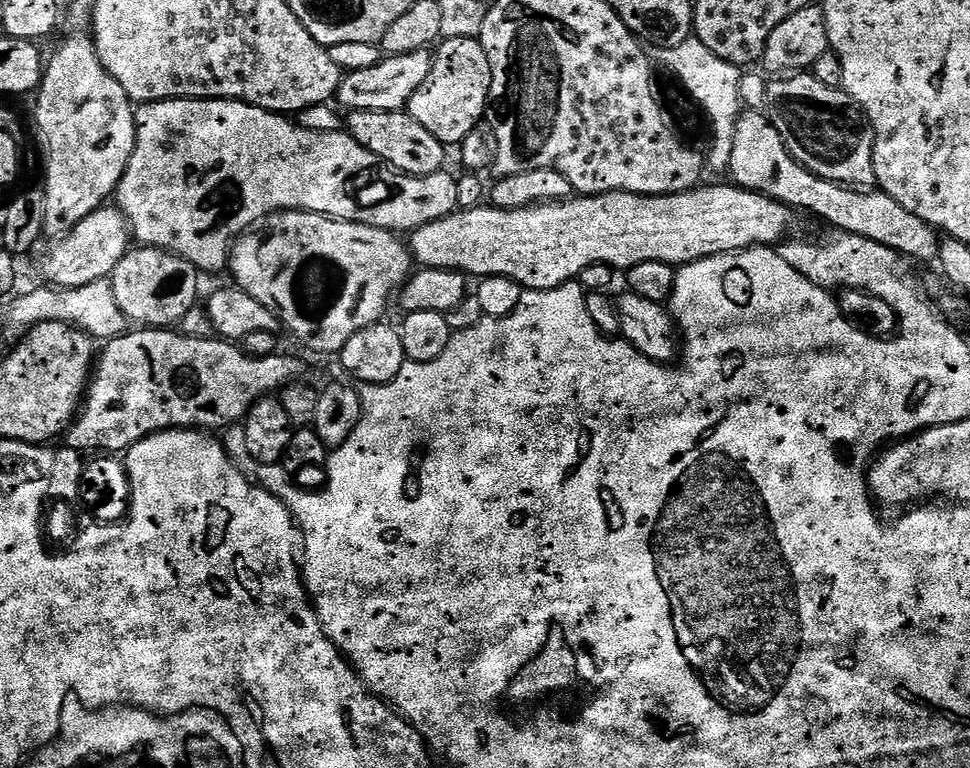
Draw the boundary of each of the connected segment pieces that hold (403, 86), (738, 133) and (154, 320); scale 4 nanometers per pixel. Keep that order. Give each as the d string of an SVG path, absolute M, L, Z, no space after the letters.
M428 50L401 56L385 55L384 59L379 60L374 66L341 75L340 85L334 97L335 103L341 109L354 112L362 110L403 112L407 109L410 98L414 98L418 86L422 86L422 82L426 82L432 69L433 59L433 53Z
M745 111L741 115L734 130L728 172L739 187L747 188L749 192L761 192L763 196L787 204L793 210L801 208L804 212L813 212L826 223L832 224L828 226L833 229L880 243L908 260L935 261L939 257L941 237L937 229L922 222L922 218L910 214L906 206L898 206L898 202L894 202L894 198L885 192L835 184L803 168L788 153L778 130L763 111Z
M136 246L124 255L122 262L118 262L110 279L116 288L118 306L122 306L122 310L133 325L168 330L183 322L186 314L190 314L190 310L197 307L196 295L200 292L202 276L190 261L177 252L169 252L167 248Z

